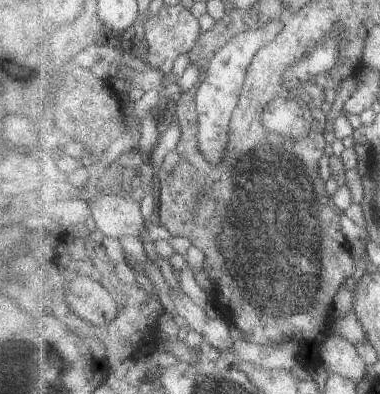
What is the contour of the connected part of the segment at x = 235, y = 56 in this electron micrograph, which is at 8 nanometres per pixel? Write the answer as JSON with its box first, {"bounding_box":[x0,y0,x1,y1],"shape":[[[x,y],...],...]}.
{"bounding_box":[196,20,284,163],"shape":[[[272,20],[261,28],[250,28],[238,34],[216,52],[209,70],[205,72],[196,98],[200,114],[199,149],[211,163],[221,163],[229,148],[232,118],[240,105],[250,66],[259,51],[274,43],[283,29],[284,24],[281,21]]]}

